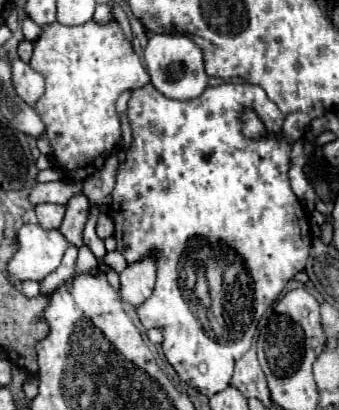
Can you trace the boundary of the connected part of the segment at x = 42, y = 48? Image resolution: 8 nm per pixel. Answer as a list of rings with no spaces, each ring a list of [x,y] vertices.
[[[88,21],[78,27],[60,23],[44,27],[34,45],[30,67],[46,81],[46,91],[38,99],[36,111],[54,147],[52,161],[56,167],[62,167],[68,177],[72,173],[72,179],[84,181],[94,171],[102,169],[106,157],[122,139],[116,99],[126,89],[138,89],[150,83],[148,71],[116,21],[108,25]]]

